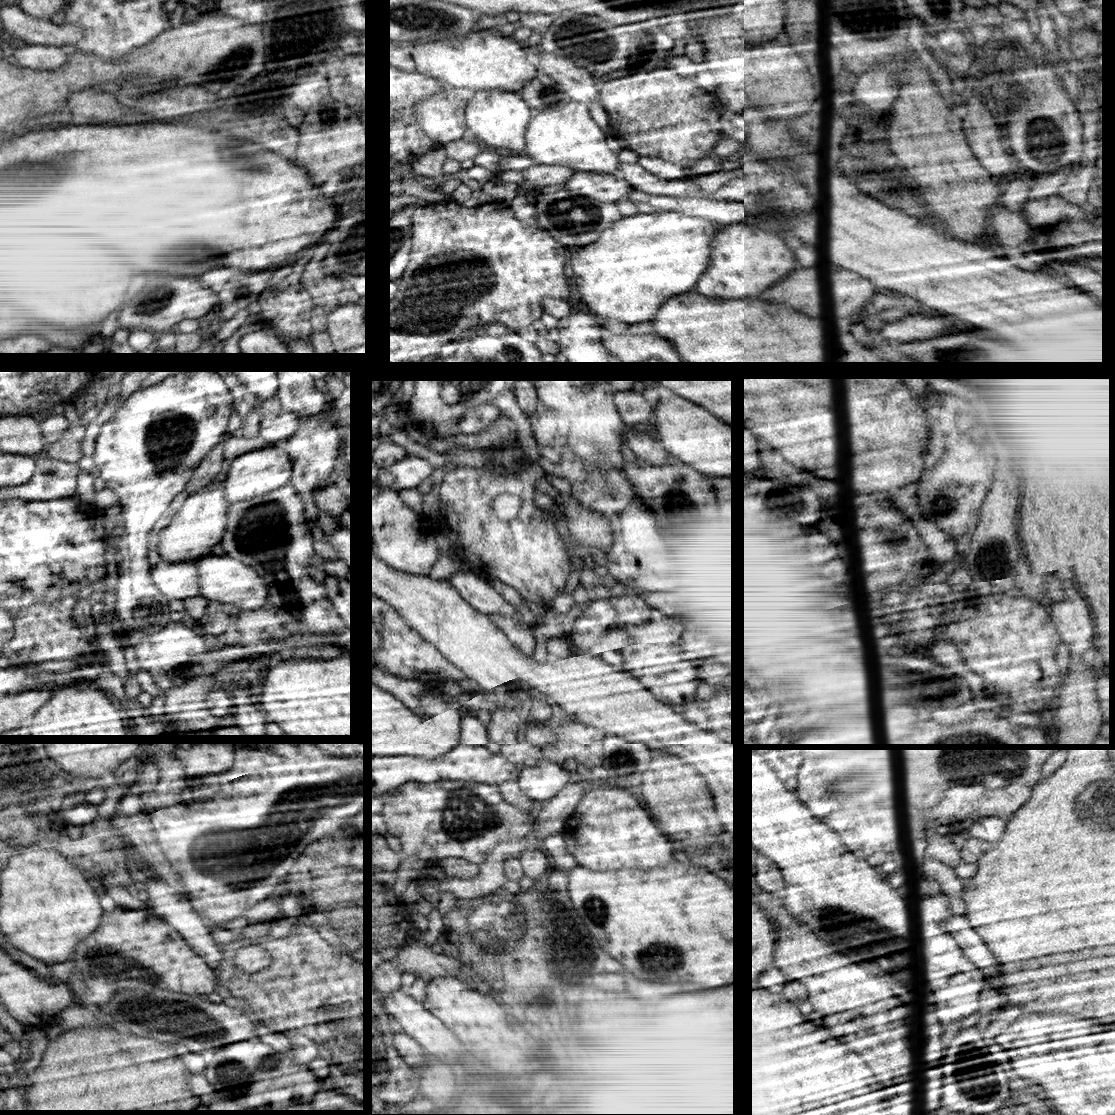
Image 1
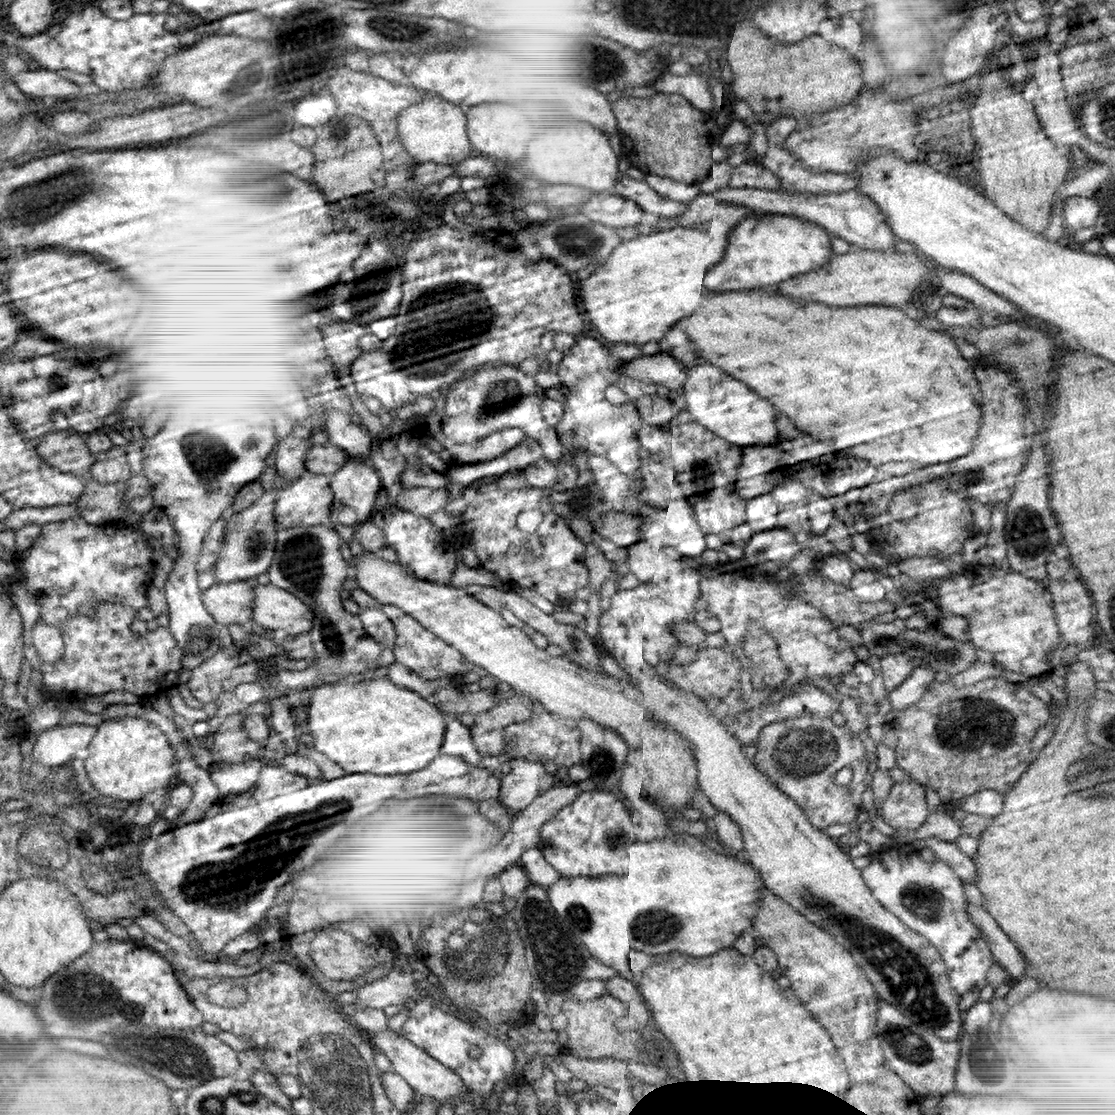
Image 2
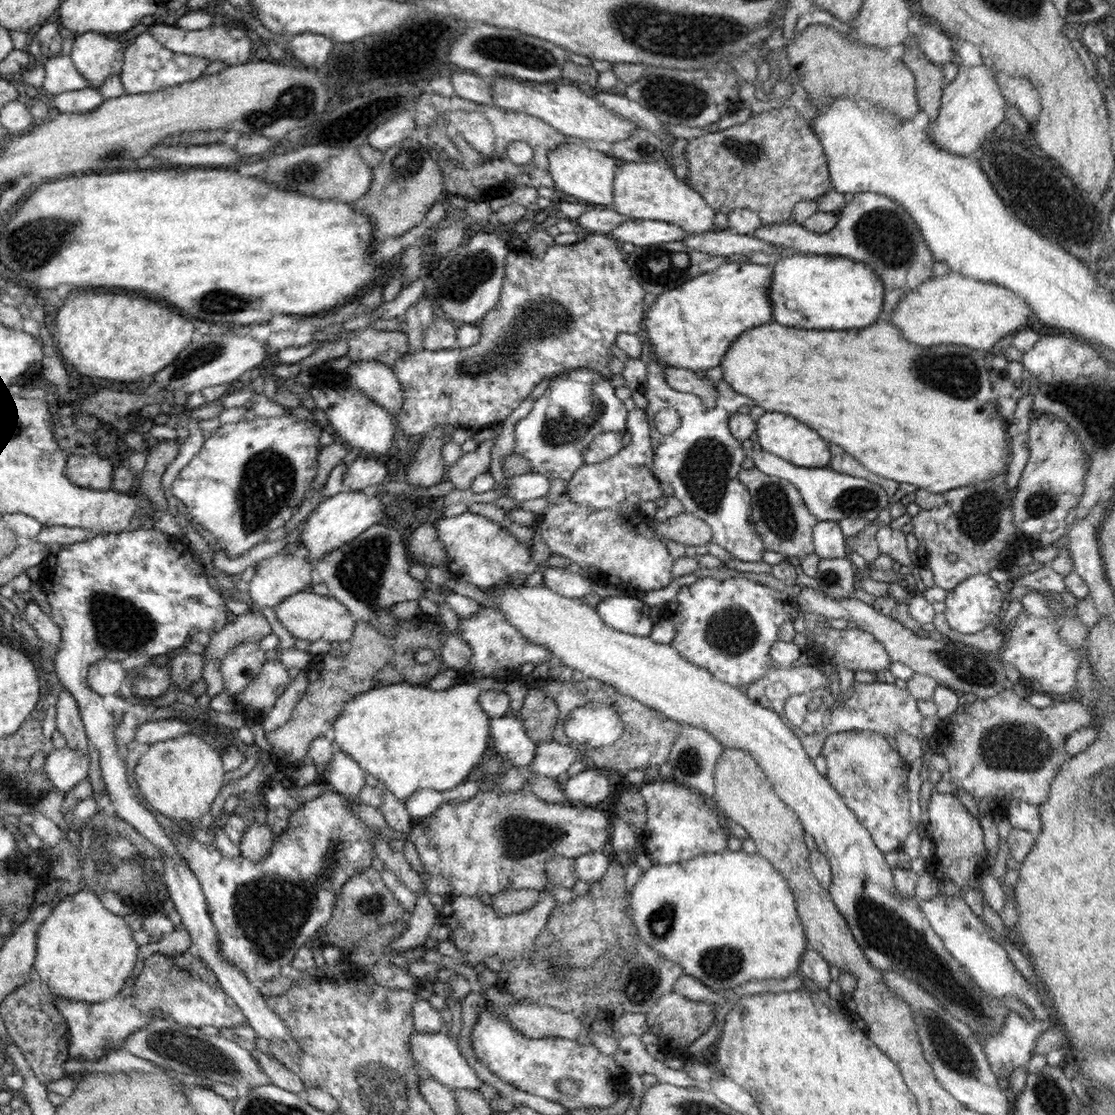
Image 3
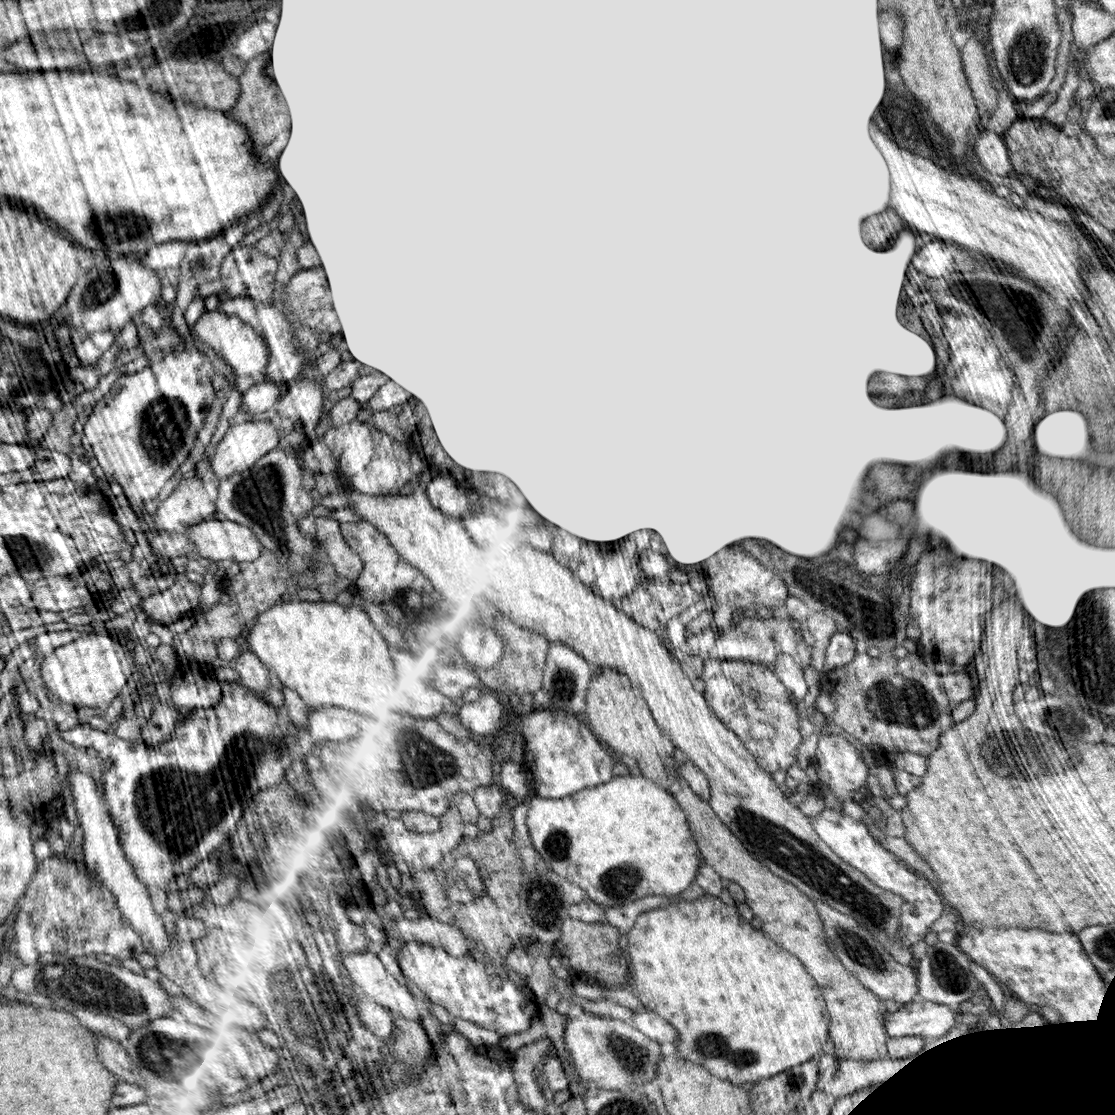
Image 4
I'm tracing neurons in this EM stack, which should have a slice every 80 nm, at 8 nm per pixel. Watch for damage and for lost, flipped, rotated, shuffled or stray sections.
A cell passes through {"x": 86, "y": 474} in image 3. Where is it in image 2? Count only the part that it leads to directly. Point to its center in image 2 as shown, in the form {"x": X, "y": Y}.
{"x": 66, "y": 452}

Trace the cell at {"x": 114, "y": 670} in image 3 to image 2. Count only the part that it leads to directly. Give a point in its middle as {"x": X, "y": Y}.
{"x": 49, "y": 642}

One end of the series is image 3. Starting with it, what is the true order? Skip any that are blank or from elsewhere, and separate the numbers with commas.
3, 4, 1, 2

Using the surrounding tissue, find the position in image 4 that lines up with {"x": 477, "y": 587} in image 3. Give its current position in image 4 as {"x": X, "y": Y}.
{"x": 363, "y": 499}

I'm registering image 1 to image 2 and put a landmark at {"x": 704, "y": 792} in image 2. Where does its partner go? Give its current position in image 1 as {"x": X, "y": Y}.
{"x": 720, "y": 821}

